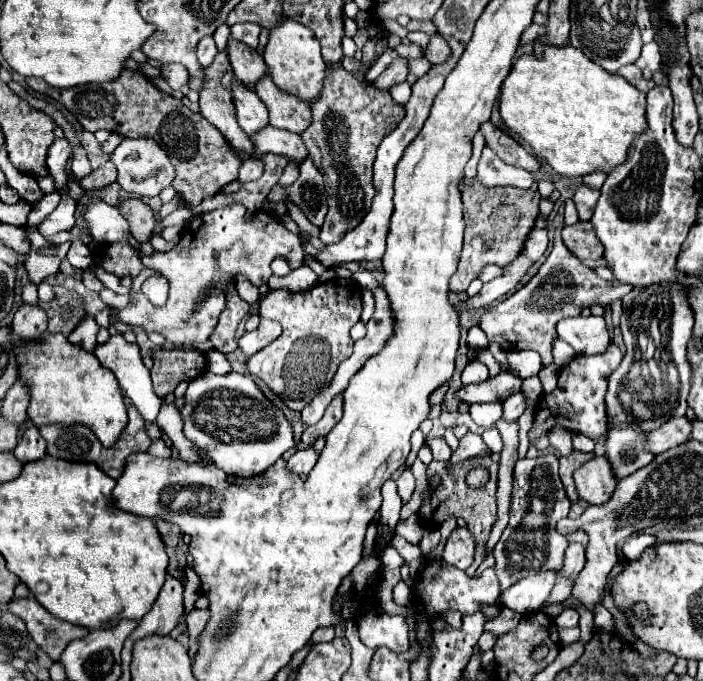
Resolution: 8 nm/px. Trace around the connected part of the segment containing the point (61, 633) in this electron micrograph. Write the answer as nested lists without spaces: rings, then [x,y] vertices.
[[[34,596],[26,598],[26,600],[18,600],[14,598],[8,604],[8,610],[16,616],[20,616],[26,622],[26,628],[30,632],[30,636],[34,638],[34,642],[56,662],[60,658],[60,654],[64,652],[64,648],[76,640],[76,638],[84,638],[88,634],[86,628],[62,622],[58,618],[54,618],[52,614],[48,614],[38,600],[34,600]]]

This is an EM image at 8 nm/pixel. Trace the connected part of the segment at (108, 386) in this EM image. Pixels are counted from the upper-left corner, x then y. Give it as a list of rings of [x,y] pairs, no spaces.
[[[26,304],[18,308],[18,312],[14,314],[14,320],[12,320],[14,338],[22,340],[22,342],[14,342],[18,370],[20,370],[20,376],[30,386],[28,418],[34,422],[34,426],[42,426],[42,424],[84,424],[92,432],[96,432],[102,446],[110,448],[120,438],[122,430],[128,424],[126,398],[124,398],[124,392],[122,392],[114,372],[104,368],[92,352],[86,352],[86,350],[70,344],[68,338],[64,338],[62,334],[54,334],[54,336],[48,334],[46,338],[42,338],[46,334],[46,324],[48,324],[46,312],[38,306],[26,306]]]

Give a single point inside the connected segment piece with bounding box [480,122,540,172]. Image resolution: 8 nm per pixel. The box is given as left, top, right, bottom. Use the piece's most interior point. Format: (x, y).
(512, 152)

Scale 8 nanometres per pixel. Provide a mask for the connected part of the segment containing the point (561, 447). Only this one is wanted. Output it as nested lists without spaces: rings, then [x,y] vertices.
[[[552,428],[548,432],[548,438],[550,438],[550,444],[560,452],[560,454],[568,454],[572,452],[572,434],[564,428]]]

